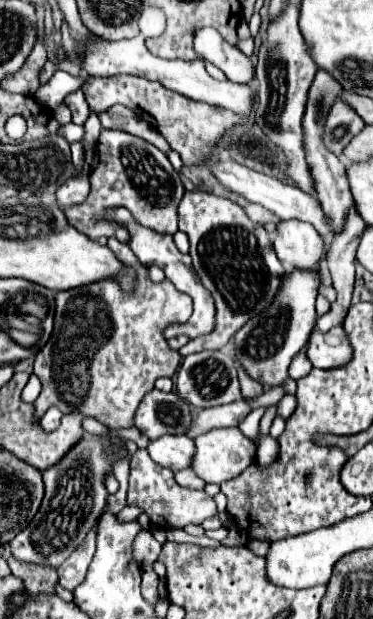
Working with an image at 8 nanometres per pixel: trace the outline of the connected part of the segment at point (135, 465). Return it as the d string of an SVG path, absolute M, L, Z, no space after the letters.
M138 450L130 462L130 488L128 504L140 506L152 520L152 524L164 528L184 528L186 524L200 524L216 514L214 500L204 490L190 490L176 484L172 470L158 466L148 450Z

